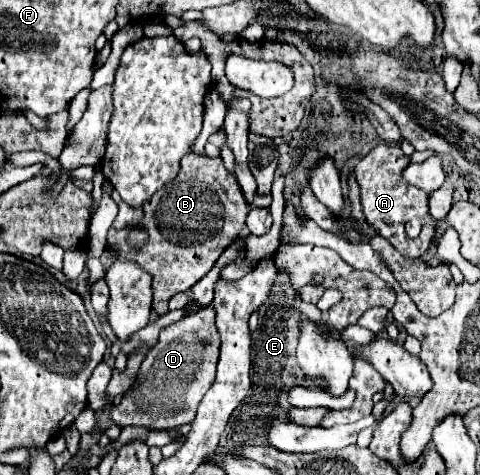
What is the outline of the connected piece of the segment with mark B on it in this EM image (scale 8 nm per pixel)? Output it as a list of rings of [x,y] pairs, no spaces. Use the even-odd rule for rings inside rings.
[[[191,154],[181,160],[181,172],[169,186],[157,190],[151,200],[143,206],[143,230],[149,240],[141,248],[131,248],[121,242],[121,232],[111,230],[107,234],[107,244],[117,248],[119,256],[135,260],[139,266],[149,270],[153,276],[153,308],[157,312],[167,312],[167,302],[173,294],[185,292],[197,280],[201,280],[217,262],[221,252],[235,240],[247,238],[249,230],[245,218],[251,206],[237,186],[237,178],[227,172],[223,158],[209,158],[205,154]],[[173,228],[219,234],[219,238],[171,238]]]

